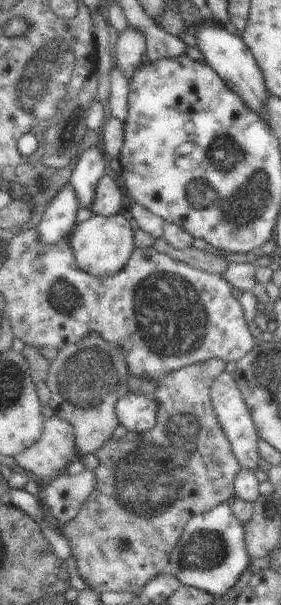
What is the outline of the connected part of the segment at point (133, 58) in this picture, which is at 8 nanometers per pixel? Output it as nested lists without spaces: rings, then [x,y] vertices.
[[[130,24],[126,33],[121,35],[121,38],[116,38],[115,45],[117,46],[115,60],[122,67],[127,78],[133,82],[144,66],[145,54],[148,54],[147,37]]]

